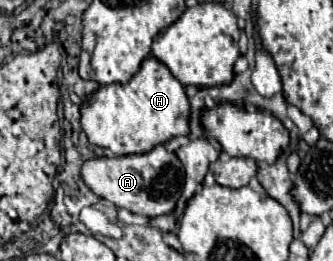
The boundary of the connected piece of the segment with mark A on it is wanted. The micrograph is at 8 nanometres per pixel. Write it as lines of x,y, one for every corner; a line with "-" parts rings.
160,146
144,156
92,158
82,166
82,180
96,196
110,200
118,208
126,208
132,214
156,218
176,210
176,202
182,194
184,184
184,166
176,154

